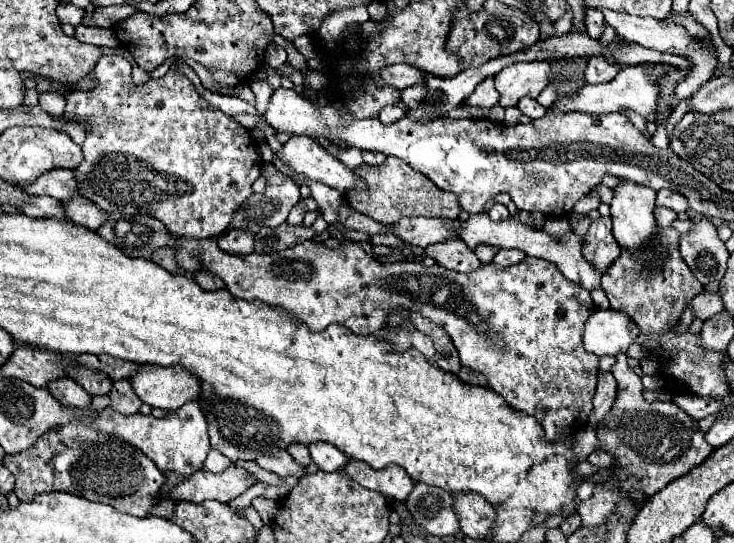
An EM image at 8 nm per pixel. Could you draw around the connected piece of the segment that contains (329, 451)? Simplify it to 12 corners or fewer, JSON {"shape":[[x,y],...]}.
{"shape":[[328,442],[308,444],[322,472],[340,470],[348,456]]}

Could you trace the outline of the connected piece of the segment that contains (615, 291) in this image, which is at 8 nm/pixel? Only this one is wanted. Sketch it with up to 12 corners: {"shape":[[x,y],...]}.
{"shape":[[676,212],[602,276],[610,308],[644,332],[674,326],[704,290],[678,252]]}

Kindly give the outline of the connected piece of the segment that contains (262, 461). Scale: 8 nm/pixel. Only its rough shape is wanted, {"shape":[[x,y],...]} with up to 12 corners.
{"shape":[[286,450],[258,456],[256,464],[278,476],[302,478],[304,468]]}

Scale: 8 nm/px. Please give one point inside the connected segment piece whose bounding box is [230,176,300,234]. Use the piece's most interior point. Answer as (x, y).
(270, 208)

